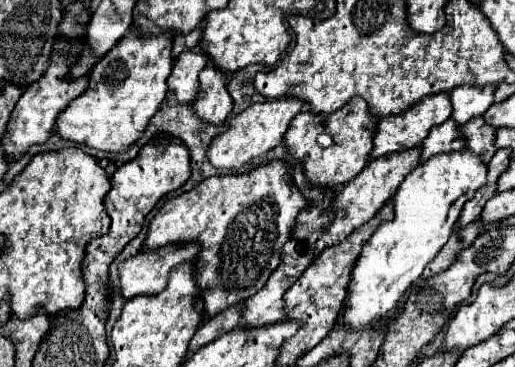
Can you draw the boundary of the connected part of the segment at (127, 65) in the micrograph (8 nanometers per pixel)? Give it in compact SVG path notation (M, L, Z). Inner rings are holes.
M129 32L123 40L115 44L91 70L89 74L89 86L87 90L77 96L75 100L69 102L69 106L57 116L55 130L63 140L71 140L77 144L85 144L95 150L103 152L127 152L131 144L135 144L143 132L153 114L159 110L159 104L165 100L167 94L167 78L173 68L173 58L171 58L171 46L173 46L173 36L171 32L165 32L161 36L139 36L137 32Z

